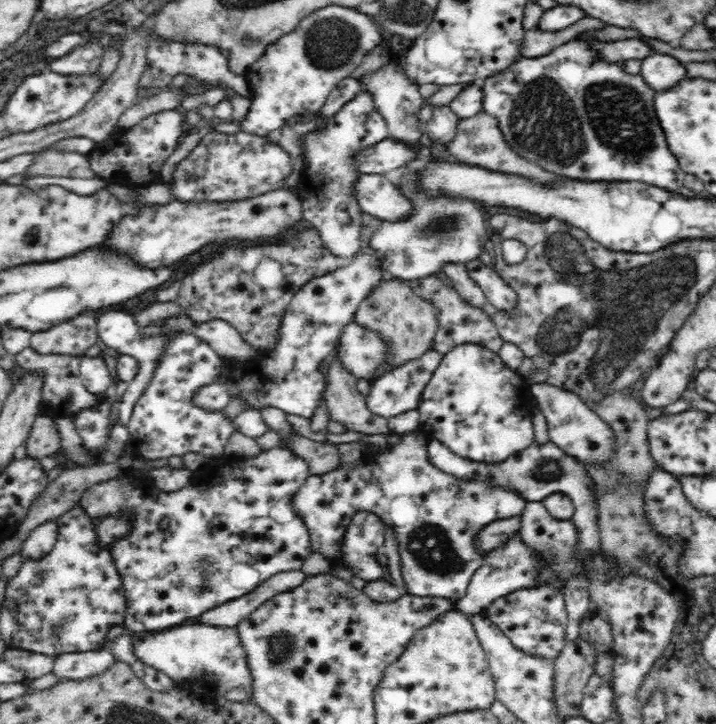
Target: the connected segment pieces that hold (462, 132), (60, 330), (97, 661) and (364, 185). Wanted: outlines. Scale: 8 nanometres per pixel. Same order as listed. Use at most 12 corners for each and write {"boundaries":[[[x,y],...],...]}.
{"boundaries":[[[484,112],[447,142],[460,162],[533,180],[544,172],[510,148]],[[92,314],[32,332],[38,354],[82,357],[96,344]],[[108,648],[55,657],[53,673],[80,679],[116,662]],[[358,174],[352,189],[362,212],[398,222],[411,204],[389,174]]]}

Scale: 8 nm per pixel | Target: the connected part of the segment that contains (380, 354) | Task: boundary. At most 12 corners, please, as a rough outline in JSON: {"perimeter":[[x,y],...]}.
{"perimeter":[[352,319],[335,356],[352,375],[374,380],[387,359],[377,332]]}

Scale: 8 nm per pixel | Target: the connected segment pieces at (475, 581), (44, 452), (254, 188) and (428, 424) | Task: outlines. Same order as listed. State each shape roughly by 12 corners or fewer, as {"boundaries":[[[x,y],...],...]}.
{"boundaries":[[[520,533],[488,552],[454,608],[483,614],[501,596],[546,581]],[[38,414],[21,454],[35,460],[61,451],[49,414]],[[242,130],[210,132],[176,165],[186,203],[284,188],[288,152]],[[495,351],[445,352],[419,430],[469,461],[535,442],[535,396]]]}

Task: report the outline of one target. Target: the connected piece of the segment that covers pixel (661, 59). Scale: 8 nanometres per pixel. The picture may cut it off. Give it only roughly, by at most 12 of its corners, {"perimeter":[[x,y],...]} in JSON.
{"perimeter":[[671,55],[642,60],[640,74],[655,91],[676,86],[686,68]]}

